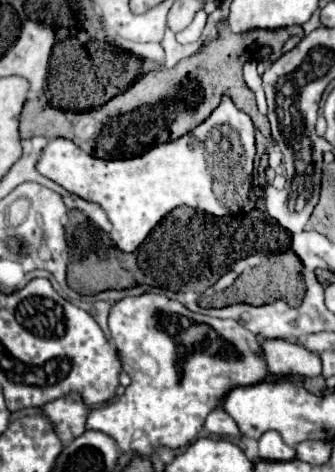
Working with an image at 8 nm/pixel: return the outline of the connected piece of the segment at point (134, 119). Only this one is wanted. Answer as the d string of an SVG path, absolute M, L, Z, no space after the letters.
M220 23L218 31L218 39L208 43L200 53L182 59L172 69L156 69L144 73L132 87L128 87L124 93L114 95L98 109L72 113L60 111L48 105L44 99L30 99L24 105L20 117L20 135L24 139L34 135L44 135L48 139L66 137L72 139L86 153L102 159L136 157L146 153L156 143L178 139L184 133L192 131L210 115L222 95L230 95L236 107L250 115L260 133L270 139L268 119L256 109L254 95L242 79L242 65L250 61L258 49L272 47L274 51L278 51L292 35L298 35L302 39L304 31L296 25L286 29L252 29L246 33L232 33L226 23Z

